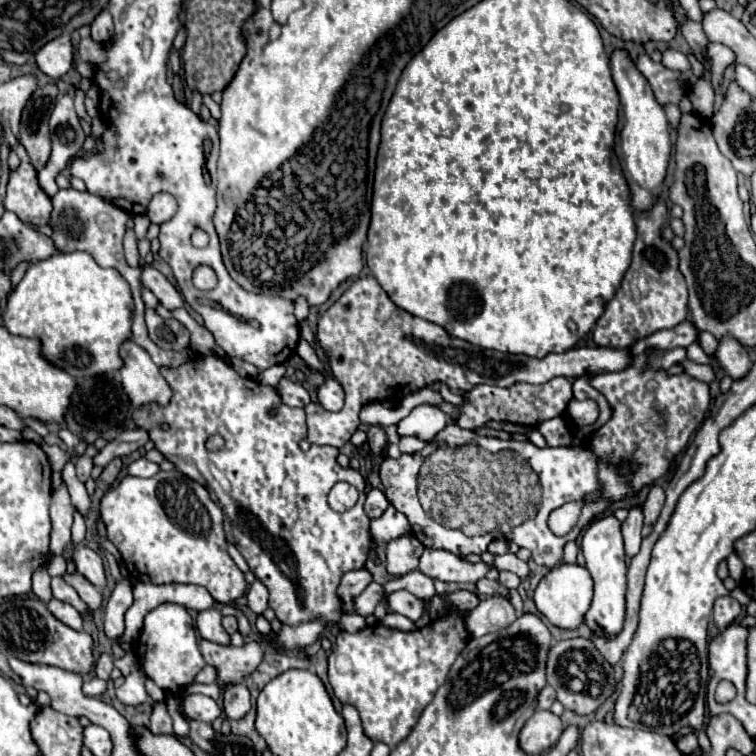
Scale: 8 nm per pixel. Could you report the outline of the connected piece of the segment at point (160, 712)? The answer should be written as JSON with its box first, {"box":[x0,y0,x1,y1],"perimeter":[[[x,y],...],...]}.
{"box":[149,702,173,734],"perimeter":[[[155,702],[153,704],[149,730],[153,734],[173,734],[173,720],[171,720],[171,716],[167,712],[167,706],[163,702]]]}

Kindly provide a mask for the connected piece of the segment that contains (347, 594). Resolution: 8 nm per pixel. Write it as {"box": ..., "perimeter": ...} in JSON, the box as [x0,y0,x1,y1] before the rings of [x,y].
{"box":[339,568,373,612],"perimeter":[[[367,568],[347,572],[341,578],[341,588],[339,588],[339,598],[341,598],[343,610],[353,612],[353,598],[359,596],[371,582],[373,582],[373,576],[371,576],[371,572]]]}

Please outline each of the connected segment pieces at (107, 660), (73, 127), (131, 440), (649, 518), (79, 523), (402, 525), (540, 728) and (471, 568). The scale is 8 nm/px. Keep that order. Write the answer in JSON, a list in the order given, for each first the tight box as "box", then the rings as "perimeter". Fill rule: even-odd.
[{"box":[93,654,113,680],"perimeter":[[[101,654],[97,660],[95,660],[95,666],[93,666],[95,674],[103,680],[109,680],[109,674],[113,670],[113,658],[109,654]]]},{"box":[39,94,87,196],"perimeter":[[[65,94],[63,98],[59,98],[59,102],[55,104],[55,110],[51,114],[49,128],[51,128],[53,150],[51,150],[51,156],[45,164],[45,168],[39,172],[39,184],[49,196],[55,196],[59,190],[55,184],[55,176],[69,166],[69,162],[79,154],[79,150],[87,138],[77,114],[75,114],[73,96]]]},{"box":[93,428,149,466],"perimeter":[[[131,428],[121,432],[115,440],[111,440],[95,458],[93,462],[97,466],[107,466],[115,456],[127,456],[135,450],[139,450],[141,446],[145,446],[145,442],[149,440],[149,432],[143,428]]]},{"box":[641,486,665,536],"perimeter":[[[653,486],[651,492],[649,492],[649,496],[647,496],[647,502],[643,506],[643,510],[645,510],[645,526],[643,526],[643,532],[641,532],[643,536],[647,536],[653,530],[653,524],[657,522],[657,516],[661,512],[663,502],[665,502],[663,488],[661,486]]]},{"box":[71,512,85,548],"perimeter":[[[75,512],[75,522],[73,522],[73,528],[71,528],[71,548],[81,544],[83,538],[85,538],[85,520],[79,512]]]},{"box":[369,506,409,544],"perimeter":[[[389,506],[381,518],[371,520],[369,532],[375,542],[387,544],[399,536],[409,534],[409,522],[405,520],[405,516],[401,516],[401,512],[397,512],[393,506]]]},{"box":[519,710,563,754],"perimeter":[[[537,710],[523,726],[519,734],[519,744],[525,754],[541,754],[557,744],[563,732],[561,718],[547,710]]]},{"box":[419,548,489,584],"perimeter":[[[427,548],[421,556],[419,562],[419,570],[435,580],[443,580],[443,582],[471,582],[475,584],[477,580],[481,580],[489,566],[485,562],[477,562],[471,564],[461,556],[455,556],[447,550],[431,550]]]}]

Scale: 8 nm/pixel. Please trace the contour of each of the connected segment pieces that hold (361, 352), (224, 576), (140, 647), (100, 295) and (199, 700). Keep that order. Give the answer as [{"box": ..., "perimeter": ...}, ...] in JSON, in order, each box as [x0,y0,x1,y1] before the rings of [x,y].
[{"box":[305,276,633,448],"perimeter":[[[373,276],[355,280],[343,296],[323,314],[317,324],[317,340],[323,346],[333,376],[339,378],[345,390],[345,406],[339,412],[329,412],[318,402],[305,406],[309,442],[321,446],[341,448],[357,430],[359,410],[369,402],[389,400],[397,404],[403,396],[417,392],[433,382],[445,382],[453,392],[467,392],[477,384],[513,386],[517,382],[543,384],[555,376],[579,378],[603,372],[619,372],[633,362],[631,348],[571,348],[561,354],[547,354],[545,358],[515,356],[497,350],[487,350],[451,338],[441,326],[411,316],[397,308],[387,292]]]},{"box":[101,470,247,604],"perimeter":[[[161,470],[151,478],[125,476],[117,482],[117,486],[105,492],[101,500],[101,520],[105,524],[107,538],[119,548],[133,578],[137,570],[137,576],[153,584],[199,584],[209,590],[217,604],[231,604],[247,590],[243,572],[237,568],[225,548],[227,540],[223,530],[223,510],[209,498],[209,492],[201,484],[187,478],[179,470]]]},{"box":[137,604,207,692],"perimeter":[[[161,604],[145,616],[141,636],[137,640],[137,656],[141,658],[141,670],[163,690],[179,692],[185,686],[193,684],[197,672],[207,664],[199,644],[197,630],[193,626],[191,614],[177,604]]]},{"box":[3,252,133,378],"perimeter":[[[69,252],[53,254],[51,258],[27,268],[23,280],[9,296],[3,322],[11,334],[39,338],[43,344],[43,356],[51,364],[65,368],[75,378],[87,378],[107,374],[123,366],[119,348],[123,342],[131,340],[131,318],[133,296],[127,280],[115,268],[97,266],[97,262],[87,252]]]},{"box":[185,694,221,724],"perimeter":[[[187,694],[185,696],[185,714],[191,720],[201,720],[201,722],[209,722],[211,724],[221,714],[221,708],[209,696]]]}]

